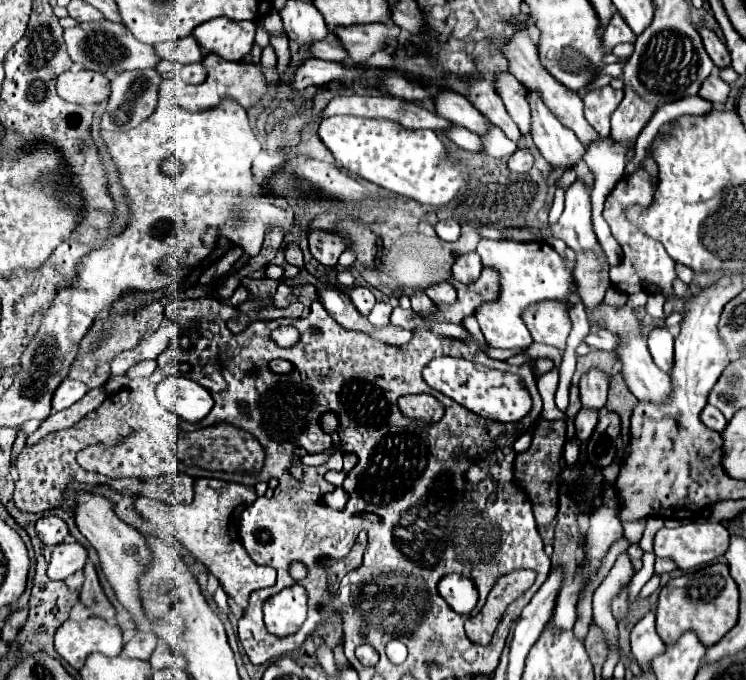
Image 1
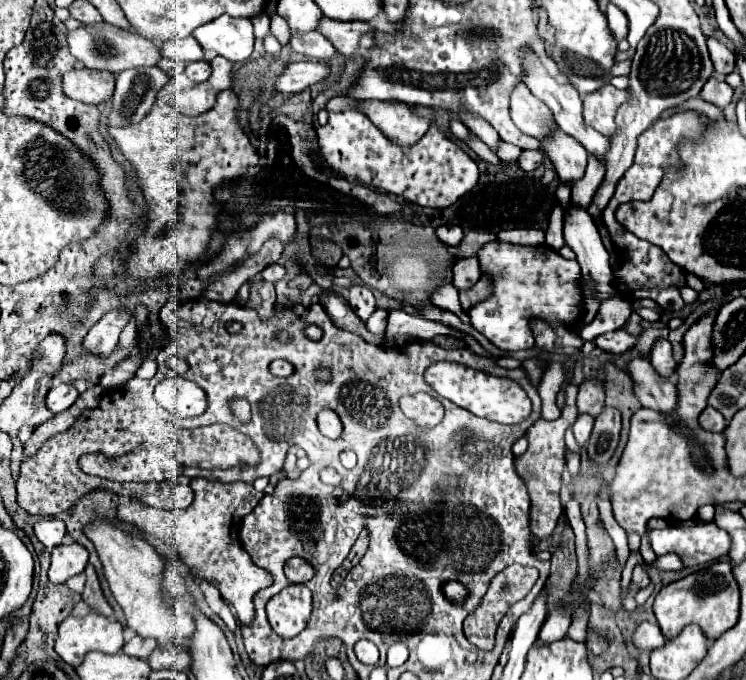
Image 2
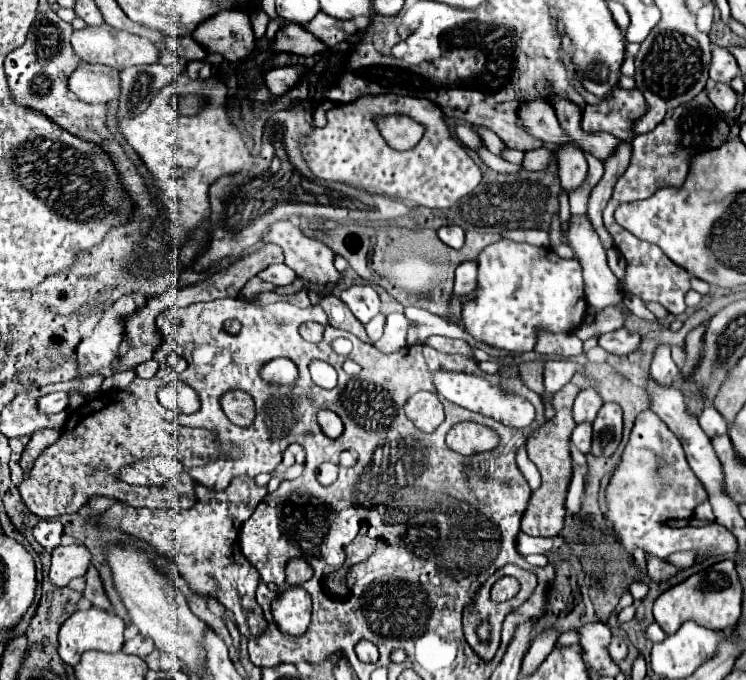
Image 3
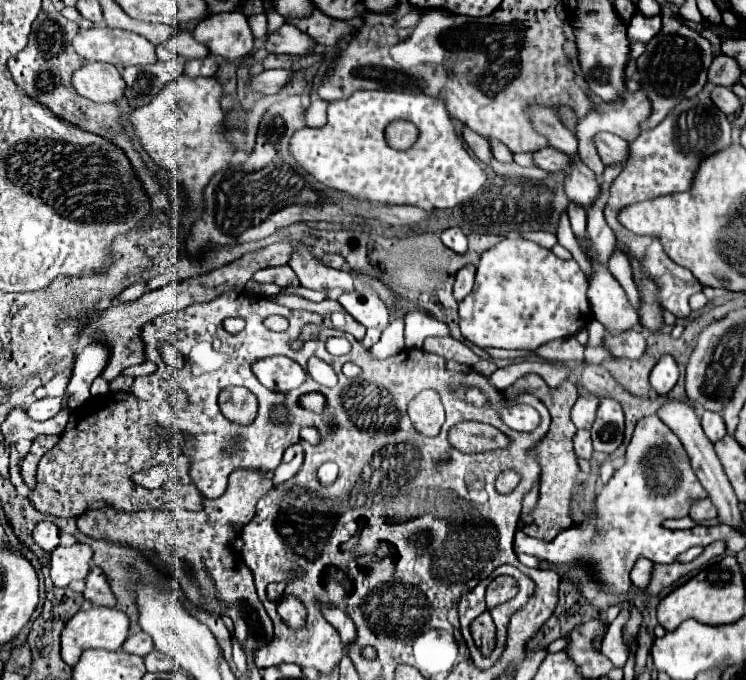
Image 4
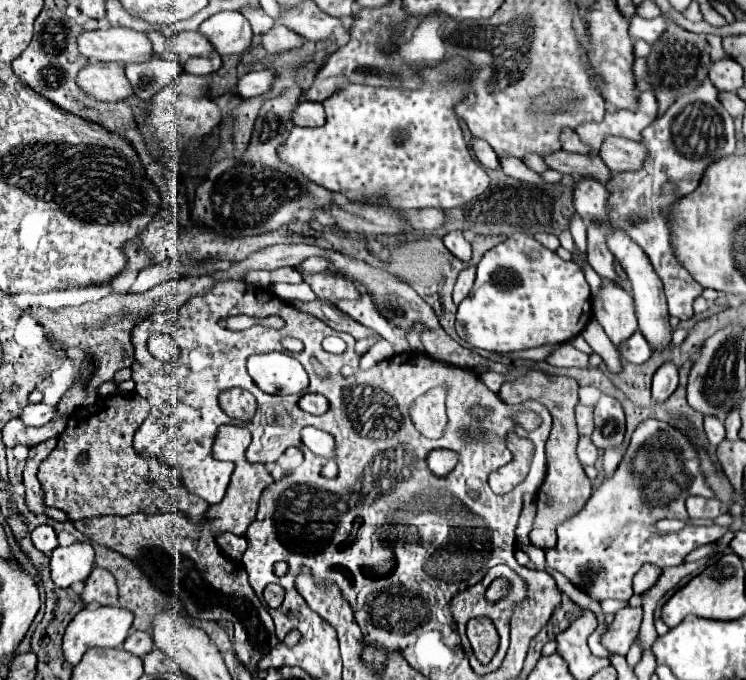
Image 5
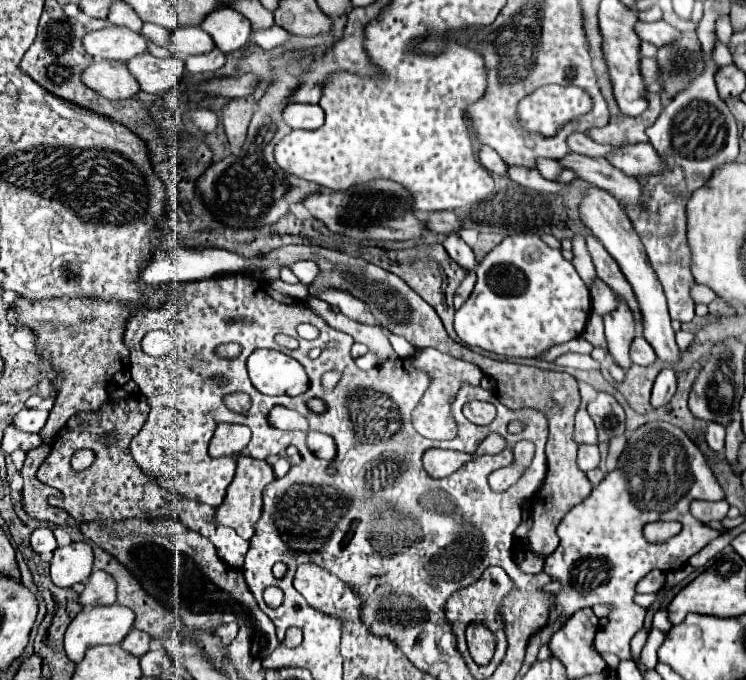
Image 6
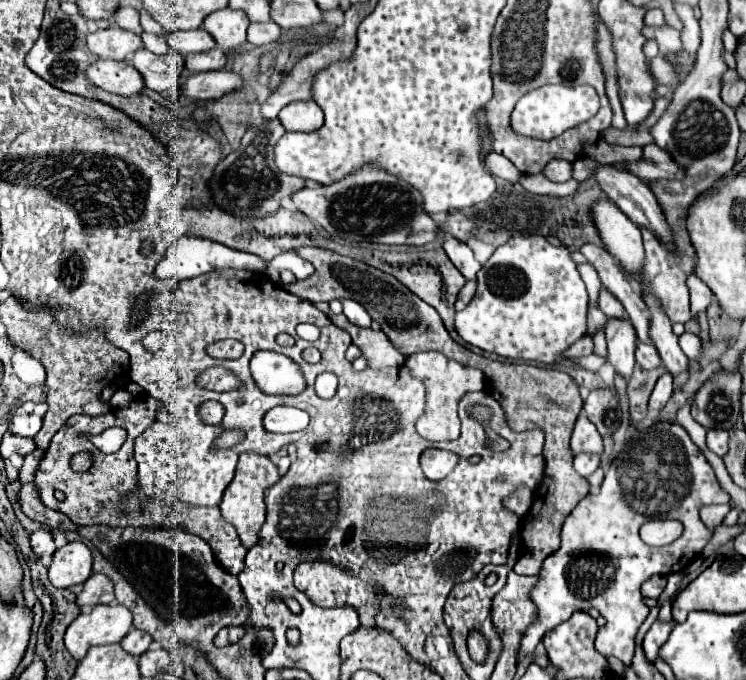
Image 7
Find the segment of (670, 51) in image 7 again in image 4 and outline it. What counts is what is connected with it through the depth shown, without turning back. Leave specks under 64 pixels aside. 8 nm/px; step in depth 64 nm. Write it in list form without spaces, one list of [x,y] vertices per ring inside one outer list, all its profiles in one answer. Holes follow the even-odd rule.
[[[636,10],[628,24],[628,38],[634,42],[648,42],[660,30],[660,24],[662,24],[660,16],[648,18]]]

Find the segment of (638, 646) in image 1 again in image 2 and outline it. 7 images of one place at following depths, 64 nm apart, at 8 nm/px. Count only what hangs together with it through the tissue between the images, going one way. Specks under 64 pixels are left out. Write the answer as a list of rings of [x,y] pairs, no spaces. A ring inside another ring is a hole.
[[[642,622],[636,632],[634,632],[634,644],[640,646],[640,648],[648,648],[648,650],[654,650],[658,646],[662,646],[666,642],[664,634],[660,632],[658,624],[656,622]]]

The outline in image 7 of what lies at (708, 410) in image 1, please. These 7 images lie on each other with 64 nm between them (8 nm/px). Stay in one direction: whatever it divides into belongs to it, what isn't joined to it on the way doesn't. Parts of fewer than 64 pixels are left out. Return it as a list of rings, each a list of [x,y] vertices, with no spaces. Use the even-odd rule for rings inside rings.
[[[708,430],[706,444],[720,458],[724,458],[728,454],[728,440],[730,440],[730,436],[728,436],[726,430]]]

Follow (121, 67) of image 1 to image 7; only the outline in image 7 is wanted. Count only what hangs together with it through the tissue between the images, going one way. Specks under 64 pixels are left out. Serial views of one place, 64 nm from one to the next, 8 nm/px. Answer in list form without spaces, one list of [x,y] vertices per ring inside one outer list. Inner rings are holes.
[[[106,28],[94,34],[88,34],[88,48],[100,58],[112,60],[130,60],[132,54],[142,48],[140,36],[122,28]]]

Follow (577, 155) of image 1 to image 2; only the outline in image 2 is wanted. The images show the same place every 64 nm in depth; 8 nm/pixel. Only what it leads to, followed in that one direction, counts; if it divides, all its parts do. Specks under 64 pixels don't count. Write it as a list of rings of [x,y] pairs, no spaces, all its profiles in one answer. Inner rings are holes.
[[[552,128],[548,132],[548,136],[542,140],[542,150],[554,164],[562,182],[574,184],[584,176],[588,152],[582,144],[578,144],[578,140],[574,140],[560,128]]]

